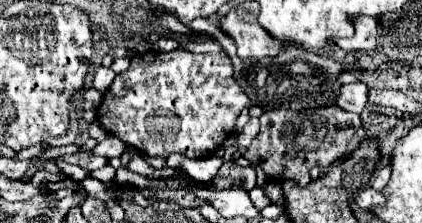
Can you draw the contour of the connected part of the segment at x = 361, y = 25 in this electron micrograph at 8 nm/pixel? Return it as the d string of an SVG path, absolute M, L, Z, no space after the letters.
M357 18L355 36L343 38L341 42L337 42L337 46L343 48L345 52L353 52L353 50L371 52L377 48L377 28L379 24L375 18Z

